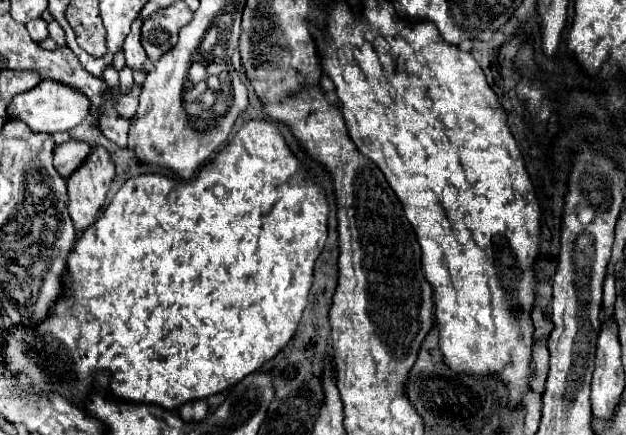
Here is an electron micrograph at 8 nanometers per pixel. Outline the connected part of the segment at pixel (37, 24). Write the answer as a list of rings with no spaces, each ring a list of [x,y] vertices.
[[[34,19],[27,25],[27,31],[29,31],[29,35],[31,35],[31,39],[35,41],[35,43],[41,43],[41,41],[45,41],[47,37],[49,37],[49,31],[47,31],[47,22],[43,19]]]

